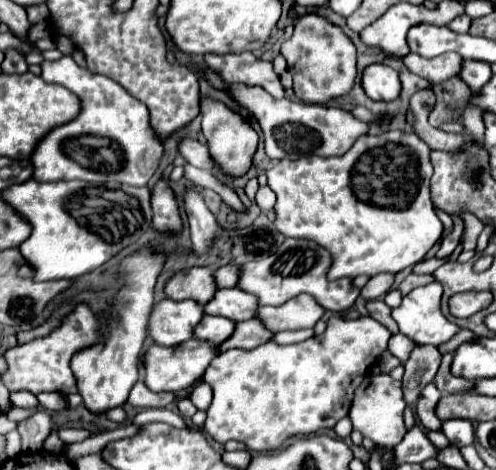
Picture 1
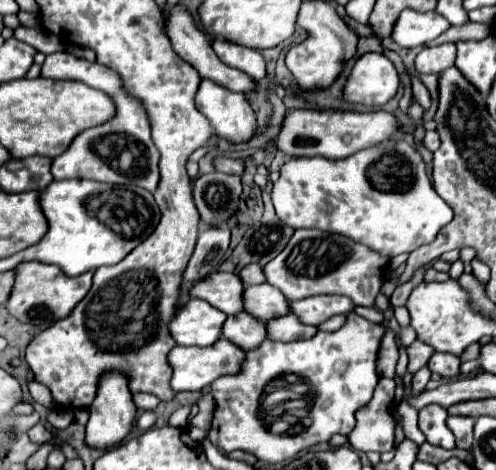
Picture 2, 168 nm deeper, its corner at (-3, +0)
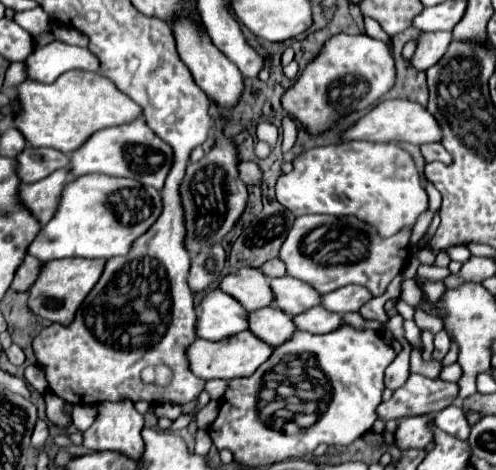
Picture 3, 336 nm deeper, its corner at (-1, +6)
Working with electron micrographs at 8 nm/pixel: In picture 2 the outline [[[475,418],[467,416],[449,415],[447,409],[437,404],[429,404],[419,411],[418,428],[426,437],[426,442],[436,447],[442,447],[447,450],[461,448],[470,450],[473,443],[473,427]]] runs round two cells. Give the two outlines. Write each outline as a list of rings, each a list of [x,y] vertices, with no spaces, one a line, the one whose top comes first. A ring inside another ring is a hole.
[[[429,404],[419,411],[418,428],[426,437],[426,442],[447,450],[455,449],[455,436],[446,426],[447,409],[437,404]]]
[[[449,415],[446,420],[446,426],[455,436],[456,448],[470,450],[473,443],[473,427],[475,418],[467,416]]]

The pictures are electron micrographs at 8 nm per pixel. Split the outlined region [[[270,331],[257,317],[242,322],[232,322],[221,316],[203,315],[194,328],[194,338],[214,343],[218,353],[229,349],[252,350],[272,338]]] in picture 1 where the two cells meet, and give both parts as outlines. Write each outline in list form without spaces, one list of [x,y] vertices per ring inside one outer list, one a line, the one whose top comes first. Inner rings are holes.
[[[203,315],[194,328],[194,338],[214,343],[216,346],[234,334],[235,322],[221,316]]]
[[[257,317],[237,322],[234,326],[234,334],[217,345],[218,353],[229,349],[252,350],[256,346],[269,342],[272,335],[272,331],[266,328]]]

